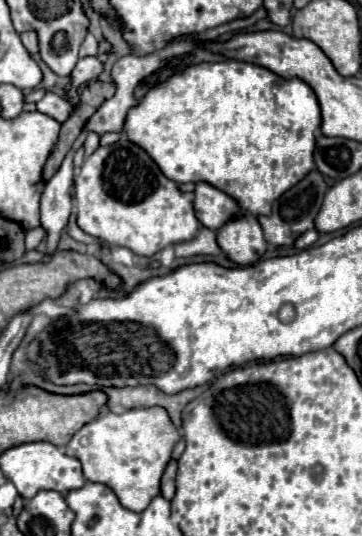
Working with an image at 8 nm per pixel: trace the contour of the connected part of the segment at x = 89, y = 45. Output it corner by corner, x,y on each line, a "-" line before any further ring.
87,34
85,42
81,44
81,52
79,52
79,56
85,58
85,56
97,56
97,54
99,54
99,42
95,40
93,34

